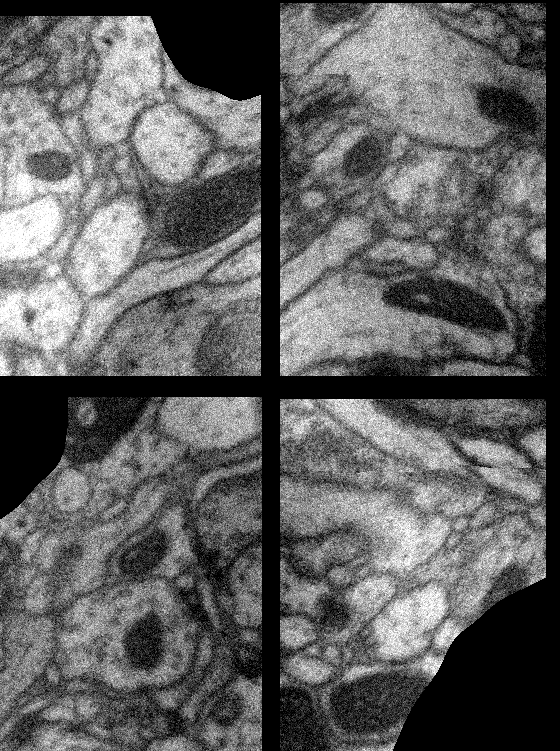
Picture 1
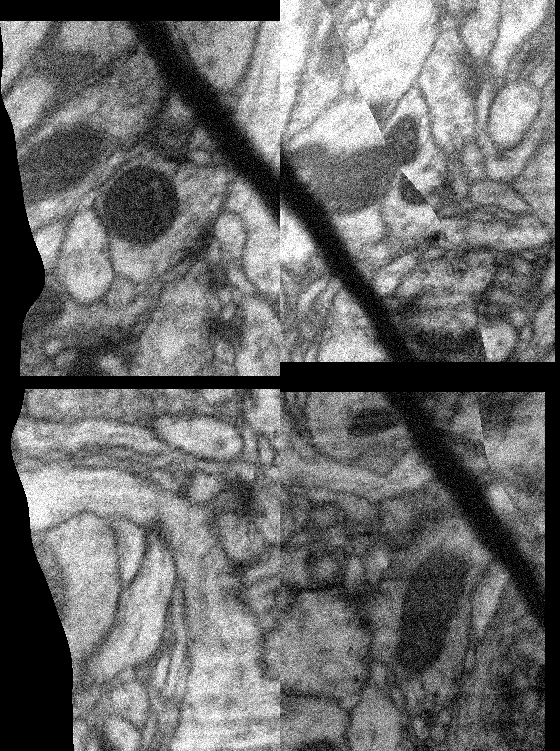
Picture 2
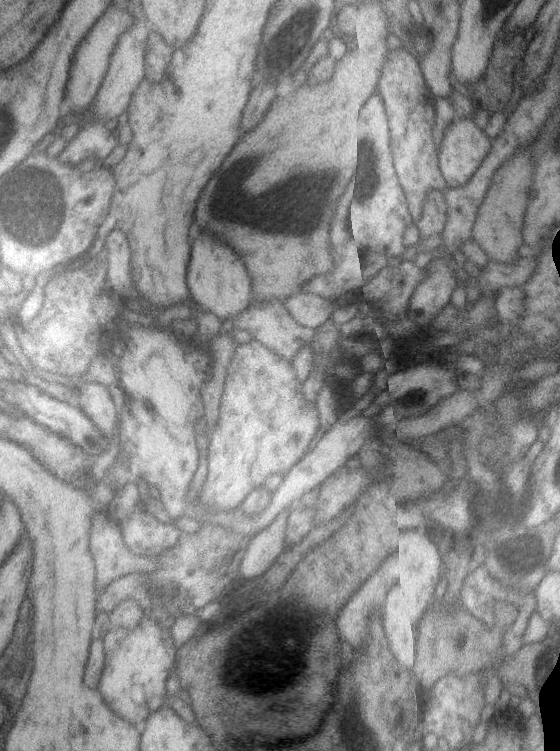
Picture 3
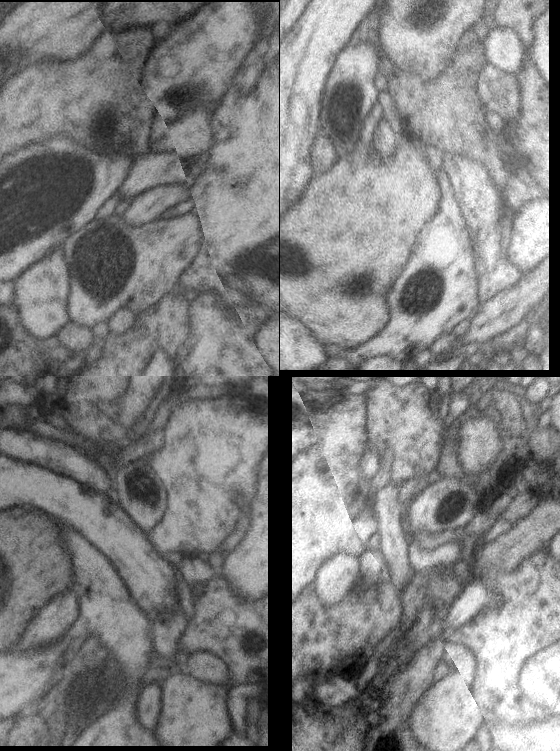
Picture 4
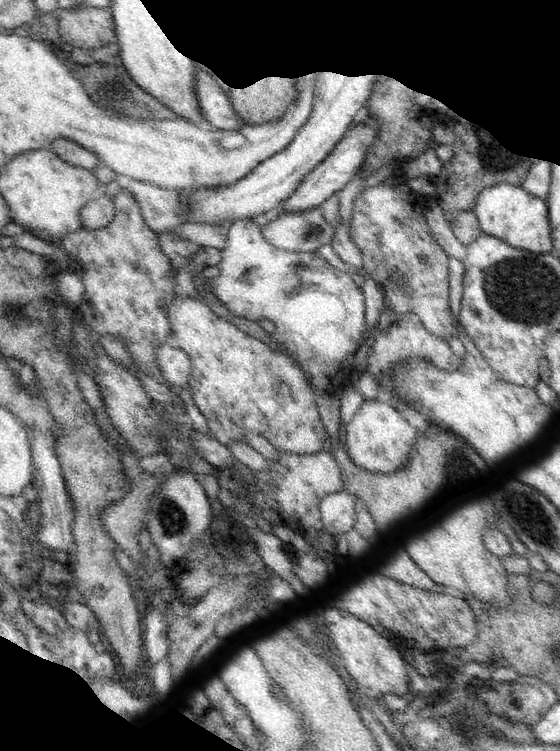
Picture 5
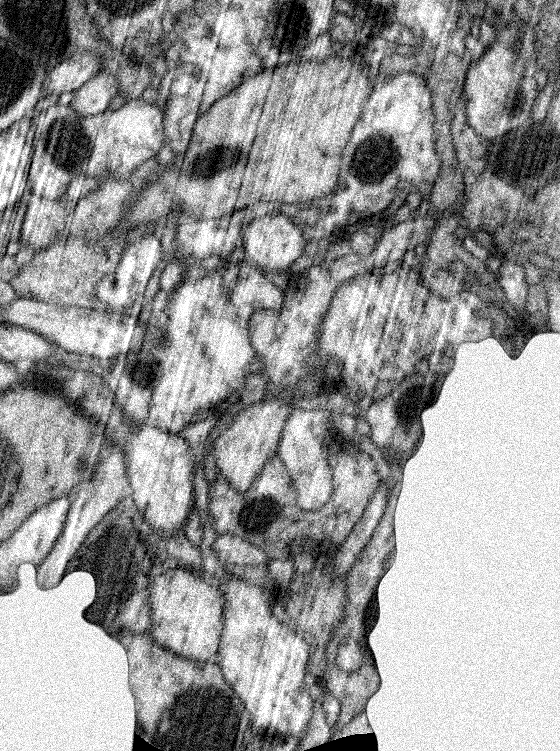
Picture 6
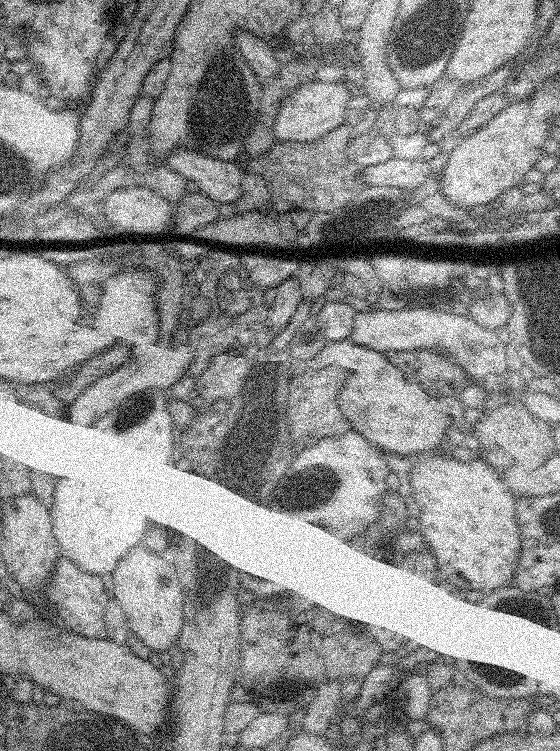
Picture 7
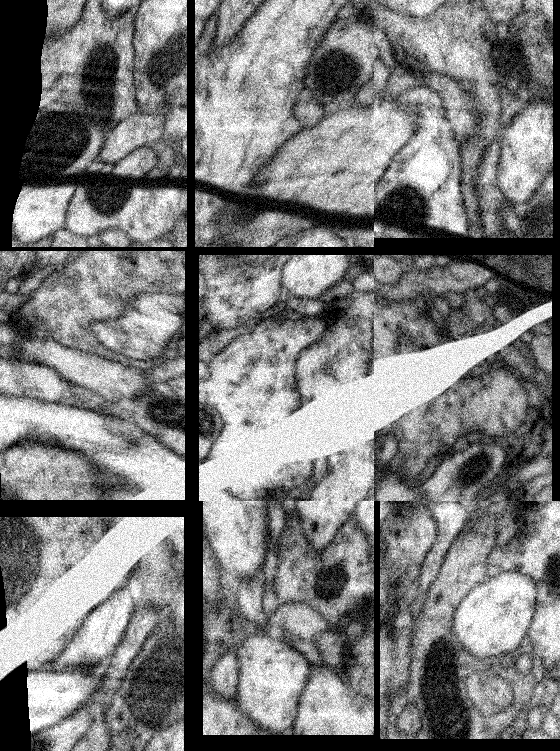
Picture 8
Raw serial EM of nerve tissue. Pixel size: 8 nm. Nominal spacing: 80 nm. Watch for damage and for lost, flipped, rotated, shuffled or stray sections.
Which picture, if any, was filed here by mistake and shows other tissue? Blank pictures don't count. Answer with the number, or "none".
7

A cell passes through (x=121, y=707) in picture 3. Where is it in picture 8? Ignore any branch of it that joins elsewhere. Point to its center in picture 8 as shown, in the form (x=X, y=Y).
(x=270, y=676)

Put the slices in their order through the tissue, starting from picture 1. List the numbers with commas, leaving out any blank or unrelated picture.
1, 6, 8, 4, 5, 3, 2

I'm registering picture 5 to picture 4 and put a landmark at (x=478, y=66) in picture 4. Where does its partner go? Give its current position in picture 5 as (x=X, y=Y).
(x=557, y=684)

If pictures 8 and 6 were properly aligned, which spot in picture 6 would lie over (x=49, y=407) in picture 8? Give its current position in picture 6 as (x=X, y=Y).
(x=40, y=365)

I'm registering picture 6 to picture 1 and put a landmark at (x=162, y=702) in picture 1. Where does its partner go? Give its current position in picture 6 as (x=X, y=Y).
(x=317, y=294)

